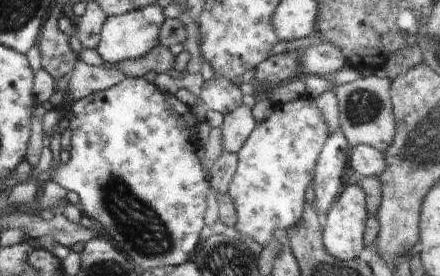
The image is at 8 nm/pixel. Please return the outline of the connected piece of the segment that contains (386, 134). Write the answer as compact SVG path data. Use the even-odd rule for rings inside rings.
M306 73L303 80L306 96L313 100L324 92L334 92L336 94L340 110L339 126L345 133L346 140L351 147L358 144L368 144L378 149L378 152L383 153L392 146L396 124L389 93L390 79L372 74L366 78L359 77L352 82L335 85L329 78Z

